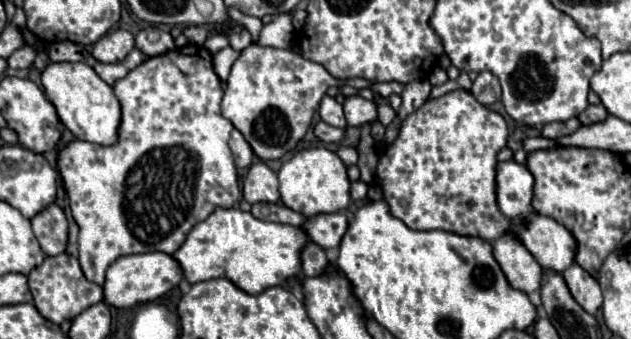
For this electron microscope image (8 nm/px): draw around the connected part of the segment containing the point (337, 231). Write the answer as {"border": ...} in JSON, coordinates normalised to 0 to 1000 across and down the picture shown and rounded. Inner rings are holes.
{"border":[[[528,625],[528,631],[502,631],[487,649],[480,667],[490,702],[506,720],[509,732],[537,732],[544,690],[550,684],[553,649],[544,625]]]}

